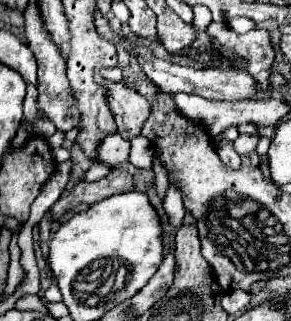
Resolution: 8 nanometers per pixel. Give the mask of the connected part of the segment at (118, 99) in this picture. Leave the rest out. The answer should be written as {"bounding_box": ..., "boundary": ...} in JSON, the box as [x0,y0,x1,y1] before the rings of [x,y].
{"bounding_box":[97,78,149,140],"boundary":[[[97,78],[97,82],[109,88],[109,106],[115,114],[119,134],[125,140],[139,136],[145,118],[149,116],[149,100],[141,98],[141,94],[135,94],[135,90],[123,82],[109,82],[105,78]]]}

